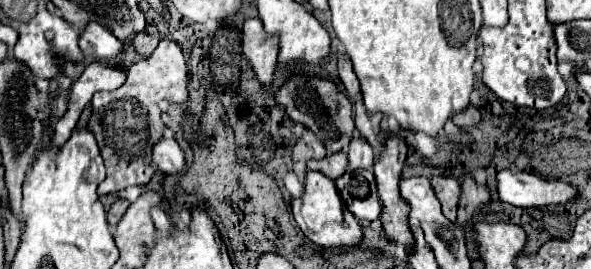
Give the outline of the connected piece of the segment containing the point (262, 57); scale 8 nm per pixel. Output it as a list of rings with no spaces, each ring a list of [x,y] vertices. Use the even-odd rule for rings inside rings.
[[[249,18],[243,24],[241,44],[245,56],[251,60],[253,70],[265,88],[273,88],[273,70],[279,54],[279,38],[263,30],[261,18]]]

